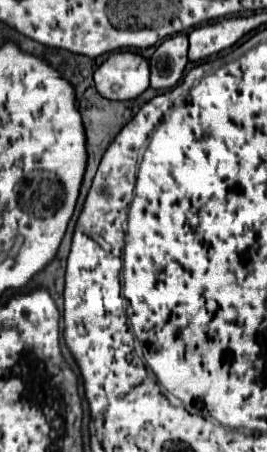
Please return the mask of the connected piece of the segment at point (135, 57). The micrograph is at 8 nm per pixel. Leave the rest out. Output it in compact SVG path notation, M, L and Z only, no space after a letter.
M112 52L94 72L100 96L110 100L130 100L150 86L150 64L138 52Z

